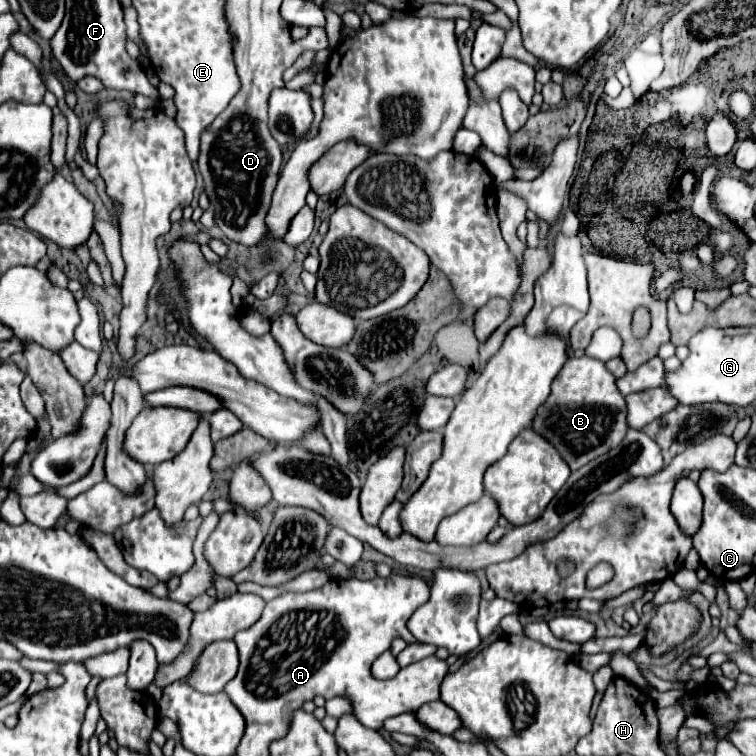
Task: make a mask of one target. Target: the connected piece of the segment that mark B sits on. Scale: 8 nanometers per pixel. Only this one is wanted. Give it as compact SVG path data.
M571 356L555 378L551 396L543 406L539 406L539 414L535 416L531 428L543 434L543 438L547 438L559 450L569 468L575 472L583 464L595 460L597 456L623 442L629 430L627 402L615 384L615 376L609 372L603 360Z

